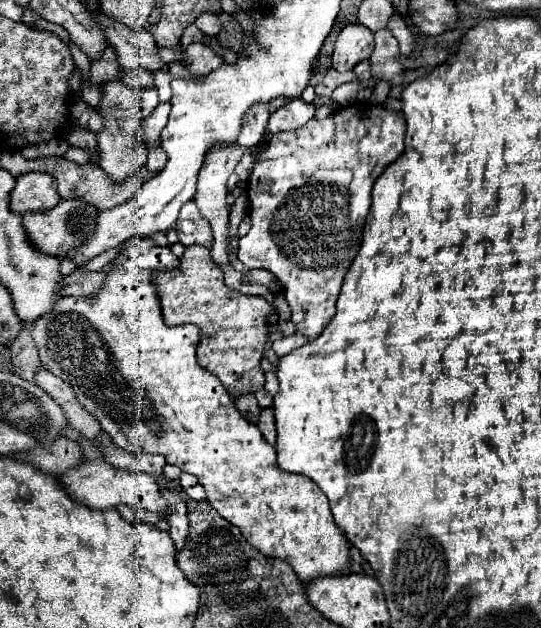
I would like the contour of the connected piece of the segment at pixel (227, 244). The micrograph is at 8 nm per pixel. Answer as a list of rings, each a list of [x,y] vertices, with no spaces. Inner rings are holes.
[[[237,143],[231,145],[217,145],[213,149],[209,149],[209,155],[205,157],[205,163],[199,171],[199,181],[197,181],[197,193],[195,193],[195,203],[201,209],[201,215],[209,221],[211,229],[213,229],[213,243],[211,243],[211,259],[221,265],[227,267],[231,265],[231,237],[229,237],[229,207],[225,203],[227,197],[227,179],[233,173],[233,167],[239,163],[243,153],[253,153],[255,149],[245,149]]]

